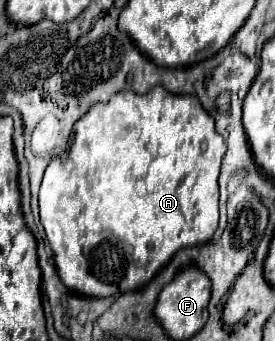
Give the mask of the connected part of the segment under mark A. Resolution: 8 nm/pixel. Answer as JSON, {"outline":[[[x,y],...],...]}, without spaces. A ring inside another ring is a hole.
{"outline":[[[152,87],[148,93],[138,95],[134,91],[120,91],[110,97],[106,103],[96,103],[84,117],[80,117],[74,125],[74,135],[68,145],[66,157],[64,159],[54,159],[50,167],[44,173],[42,187],[40,187],[40,223],[44,227],[46,239],[54,251],[54,261],[56,269],[60,273],[60,281],[74,293],[80,293],[84,297],[112,297],[128,291],[136,291],[142,285],[146,285],[170,259],[176,251],[192,245],[200,245],[212,239],[212,235],[218,229],[218,173],[220,173],[220,161],[226,153],[226,145],[222,137],[216,133],[216,123],[214,117],[202,107],[198,97],[194,95],[172,95],[164,87]],[[120,219],[120,223],[128,223],[126,227],[120,225],[120,231],[128,229],[130,233],[130,243],[124,243],[122,239],[116,241],[114,245],[114,221]]]}

